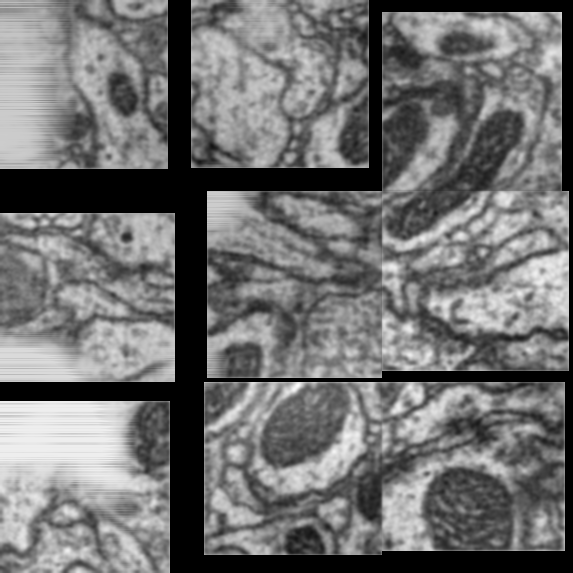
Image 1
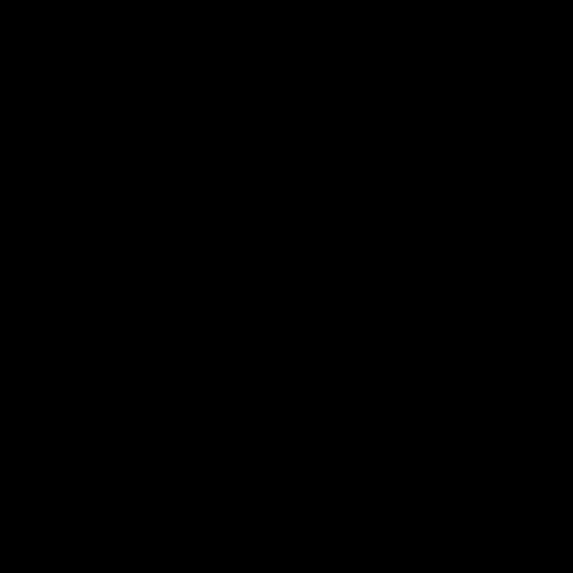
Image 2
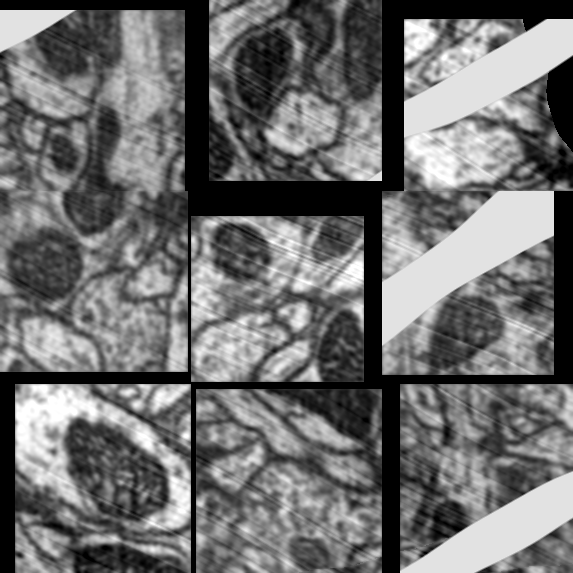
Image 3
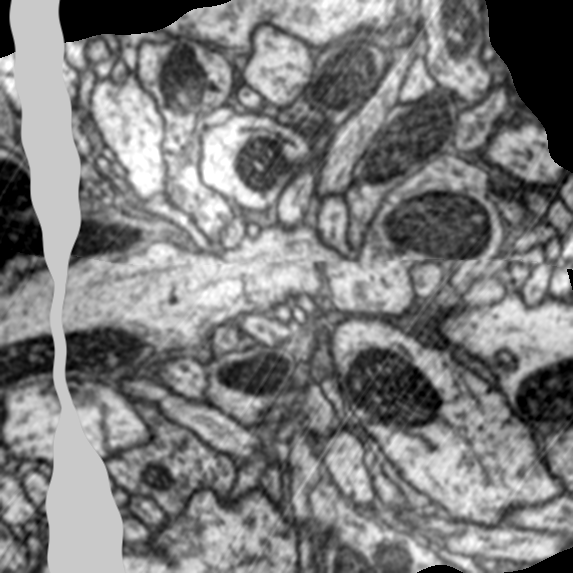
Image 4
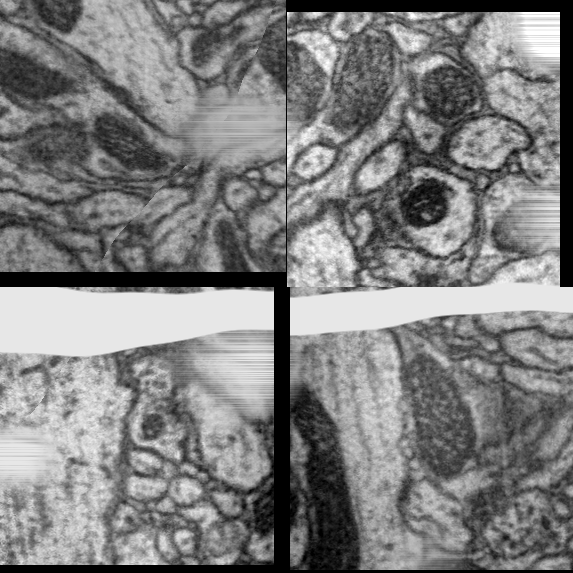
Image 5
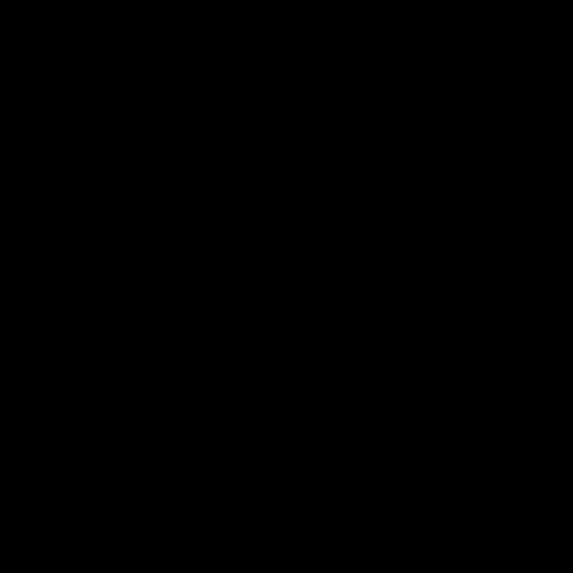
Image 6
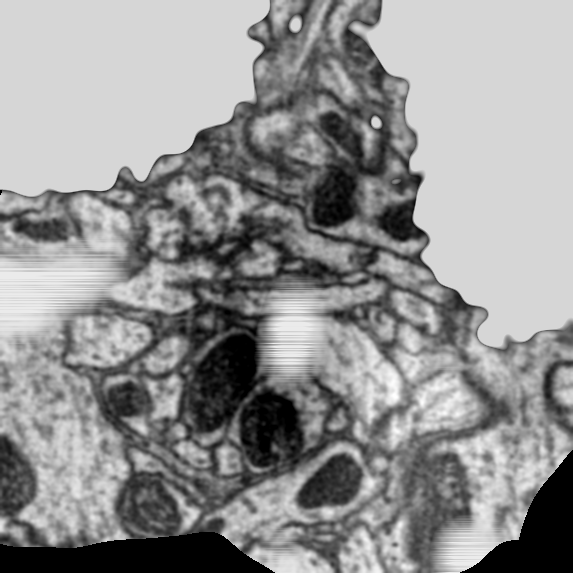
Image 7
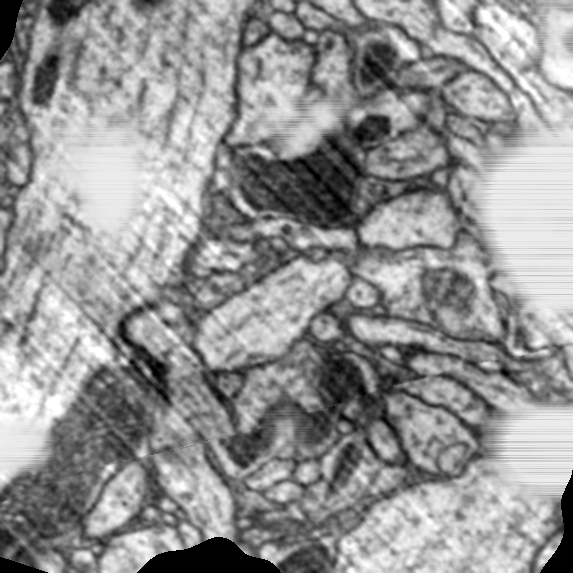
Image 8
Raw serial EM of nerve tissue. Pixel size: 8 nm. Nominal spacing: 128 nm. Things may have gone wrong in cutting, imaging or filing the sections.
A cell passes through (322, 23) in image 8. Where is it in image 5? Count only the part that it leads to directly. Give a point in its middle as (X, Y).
(231, 503)

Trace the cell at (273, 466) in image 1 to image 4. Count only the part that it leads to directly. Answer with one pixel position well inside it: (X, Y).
(88, 419)

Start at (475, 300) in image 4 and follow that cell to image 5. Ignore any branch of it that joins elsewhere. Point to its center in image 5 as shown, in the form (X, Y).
(208, 54)

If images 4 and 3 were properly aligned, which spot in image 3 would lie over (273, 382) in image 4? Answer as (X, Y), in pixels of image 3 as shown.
(341, 400)

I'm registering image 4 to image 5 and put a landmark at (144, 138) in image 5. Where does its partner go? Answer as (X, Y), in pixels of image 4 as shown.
(394, 371)

